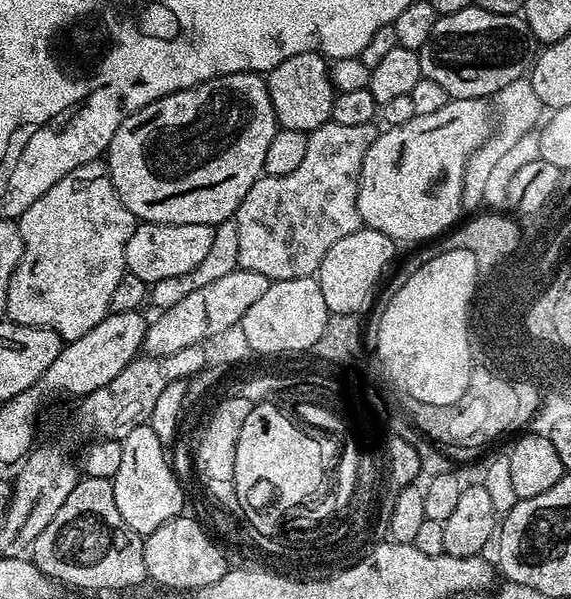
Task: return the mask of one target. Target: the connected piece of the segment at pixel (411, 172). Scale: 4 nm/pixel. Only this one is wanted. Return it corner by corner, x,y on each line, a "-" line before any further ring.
451,99
441,105
437,113
415,114
405,121
405,125
380,130
365,153
359,174
357,205
360,220
372,231
385,233
396,241
404,239
407,243
450,232
460,222
459,211
464,210
463,179
470,155
492,135
493,111
487,99

